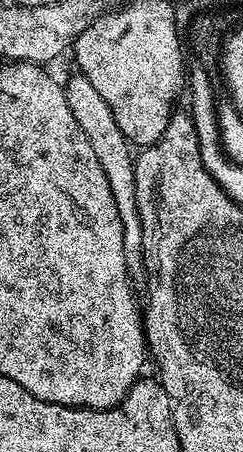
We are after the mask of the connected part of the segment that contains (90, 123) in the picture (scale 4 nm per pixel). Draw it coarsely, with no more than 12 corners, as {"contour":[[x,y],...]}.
{"contour":[[86,77],[63,84],[110,181],[133,280],[148,274],[134,148]]}

